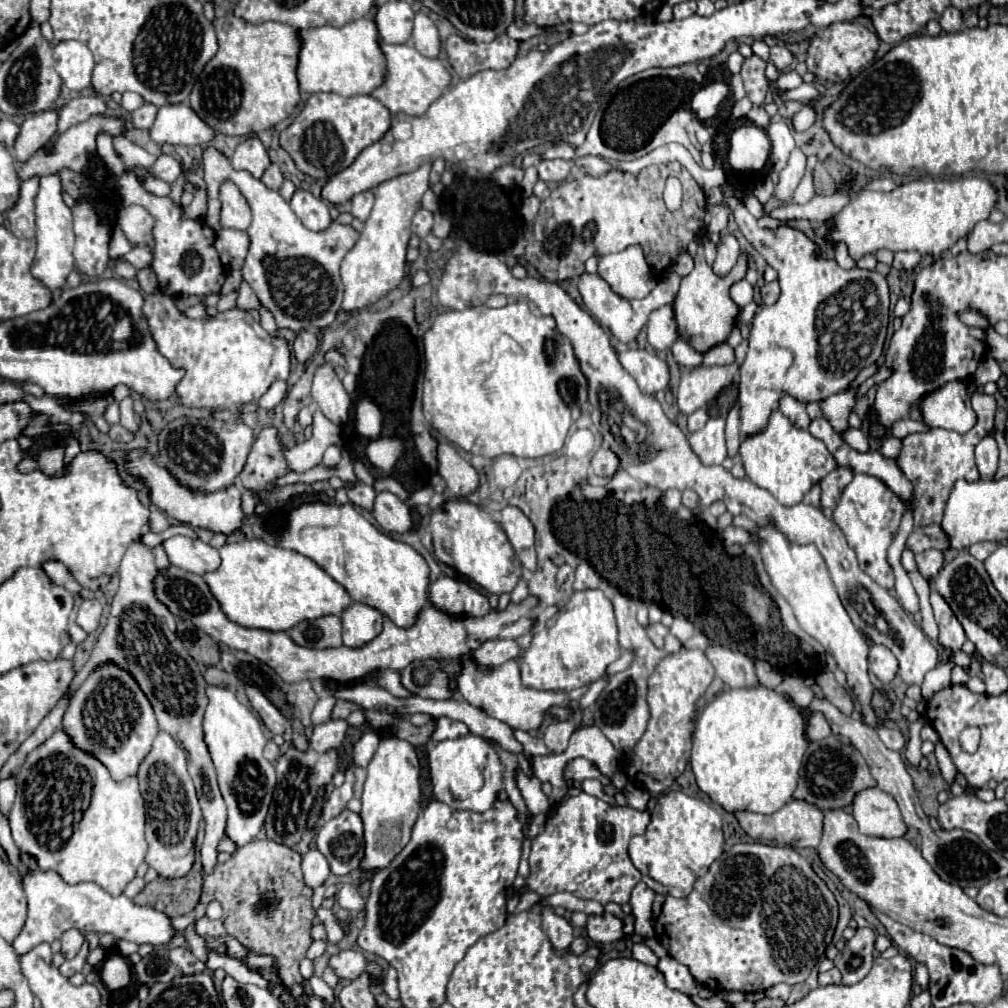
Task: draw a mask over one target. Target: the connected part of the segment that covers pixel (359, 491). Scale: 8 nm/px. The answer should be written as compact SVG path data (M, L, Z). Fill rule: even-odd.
M356 480L354 484L346 486L346 492L348 492L348 498L350 498L352 504L356 504L360 508L366 508L366 510L372 510L372 502L374 502L374 496L376 496L372 486Z

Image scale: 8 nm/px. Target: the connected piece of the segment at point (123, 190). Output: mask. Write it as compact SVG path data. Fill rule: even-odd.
M124 172L116 184L116 190L122 198L122 204L140 204L154 216L154 260L152 270L158 276L160 290L168 296L188 294L188 296L206 296L220 292L224 284L224 268L220 264L218 252L214 248L214 230L198 220L182 220L182 208L174 206L170 198L158 198L148 194L136 174Z

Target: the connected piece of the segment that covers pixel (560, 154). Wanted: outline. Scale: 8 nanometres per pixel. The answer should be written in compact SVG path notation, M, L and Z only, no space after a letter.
M556 144L556 146L550 146L544 154L544 158L564 158L564 160L574 160L576 154L574 154L574 146L570 144Z

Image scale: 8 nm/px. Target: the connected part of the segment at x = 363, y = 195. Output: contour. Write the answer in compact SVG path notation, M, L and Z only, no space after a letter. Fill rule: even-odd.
M370 190L368 192L360 192L360 194L356 194L352 198L352 210L350 210L350 214L354 218L358 218L358 220L364 222L368 218L370 210L372 210L372 204L374 204L374 194Z

